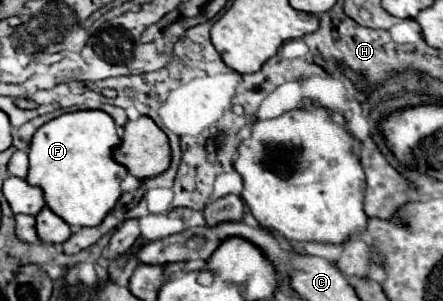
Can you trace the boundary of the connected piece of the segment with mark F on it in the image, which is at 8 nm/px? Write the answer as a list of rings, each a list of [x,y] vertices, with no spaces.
[[[79,110],[61,114],[43,124],[29,148],[27,182],[43,190],[47,208],[71,226],[99,226],[103,216],[121,196],[121,180],[127,170],[111,156],[119,144],[115,122],[103,110]]]

